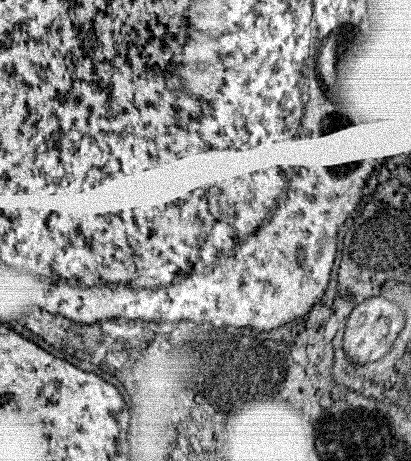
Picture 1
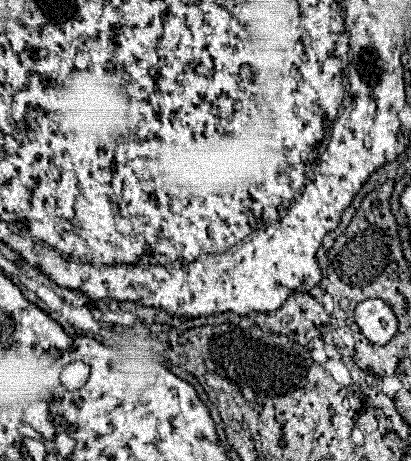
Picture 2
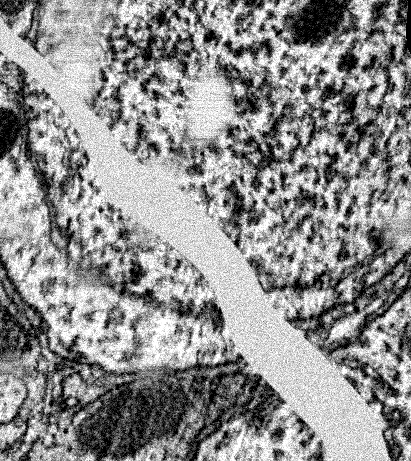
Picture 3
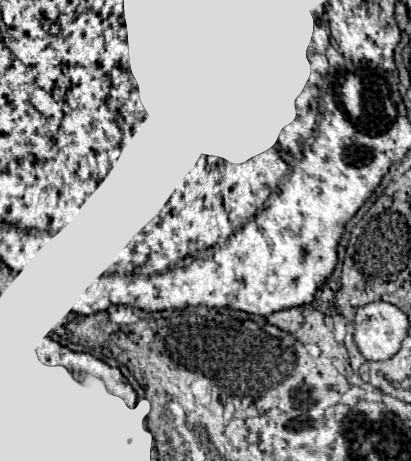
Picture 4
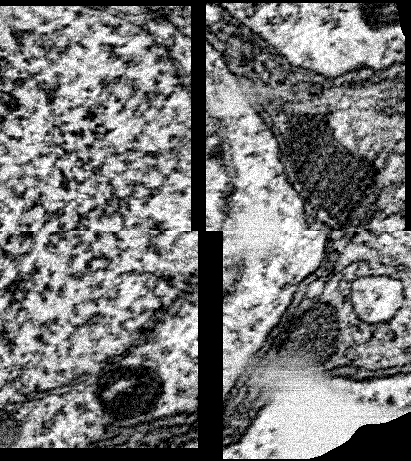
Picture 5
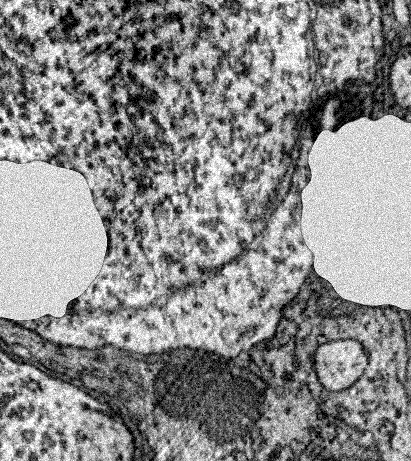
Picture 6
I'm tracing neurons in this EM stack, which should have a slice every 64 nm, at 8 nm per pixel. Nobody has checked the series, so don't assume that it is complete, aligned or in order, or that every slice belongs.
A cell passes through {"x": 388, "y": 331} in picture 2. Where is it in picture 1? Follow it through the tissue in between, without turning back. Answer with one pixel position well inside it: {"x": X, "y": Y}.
{"x": 373, "y": 328}

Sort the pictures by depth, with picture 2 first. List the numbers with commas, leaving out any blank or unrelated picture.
2, 3, 5, 6, 4, 1

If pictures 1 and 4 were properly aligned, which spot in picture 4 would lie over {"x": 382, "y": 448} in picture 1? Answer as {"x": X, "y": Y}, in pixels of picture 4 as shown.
{"x": 409, "y": 443}

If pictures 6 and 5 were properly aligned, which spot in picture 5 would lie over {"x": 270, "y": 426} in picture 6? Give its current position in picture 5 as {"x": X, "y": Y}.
{"x": 382, "y": 225}

